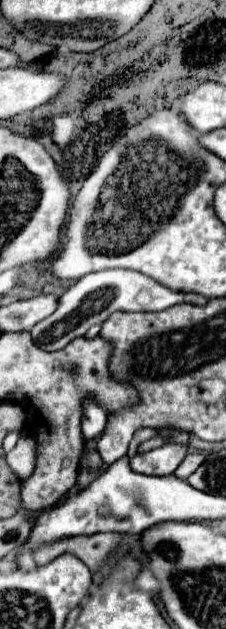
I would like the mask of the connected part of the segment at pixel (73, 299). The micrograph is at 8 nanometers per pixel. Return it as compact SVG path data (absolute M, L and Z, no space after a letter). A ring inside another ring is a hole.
M102 270L102 272L86 274L80 280L76 280L58 298L58 308L54 310L54 314L40 320L32 328L34 332L32 340L42 350L48 350L48 352L62 350L74 338L84 336L90 326L102 324L104 320L108 320L108 316L114 312L158 312L182 302L202 306L208 300L202 294L194 294L194 292L174 292L162 286L160 282L156 282L154 278L134 270Z

